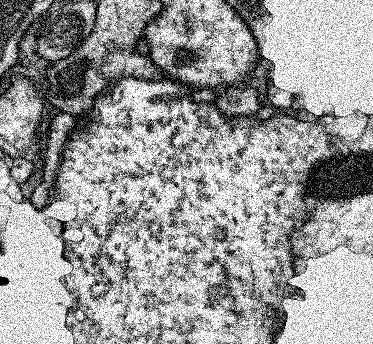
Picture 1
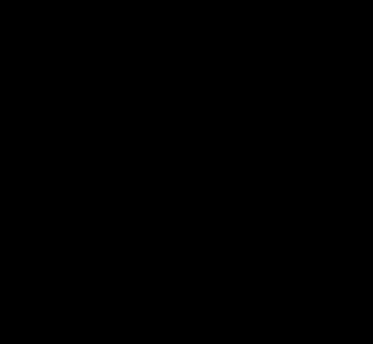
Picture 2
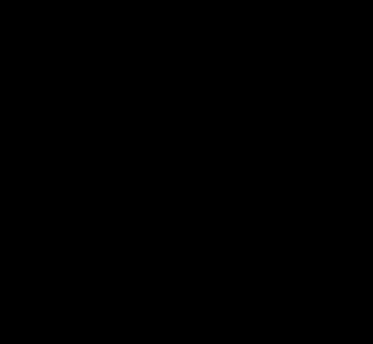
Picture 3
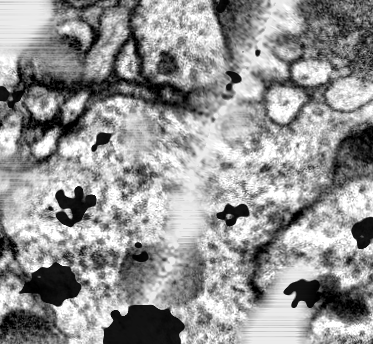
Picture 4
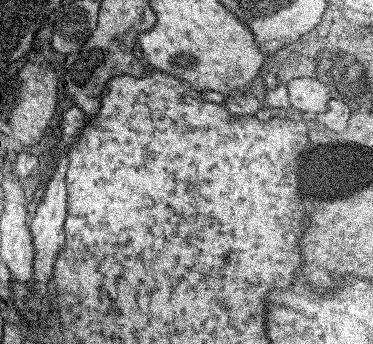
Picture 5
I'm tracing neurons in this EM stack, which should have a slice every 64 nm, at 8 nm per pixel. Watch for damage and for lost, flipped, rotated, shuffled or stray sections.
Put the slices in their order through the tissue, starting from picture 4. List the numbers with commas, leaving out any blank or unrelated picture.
4, 1, 5

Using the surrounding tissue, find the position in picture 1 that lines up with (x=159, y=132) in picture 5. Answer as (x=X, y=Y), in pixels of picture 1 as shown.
(x=153, y=141)

